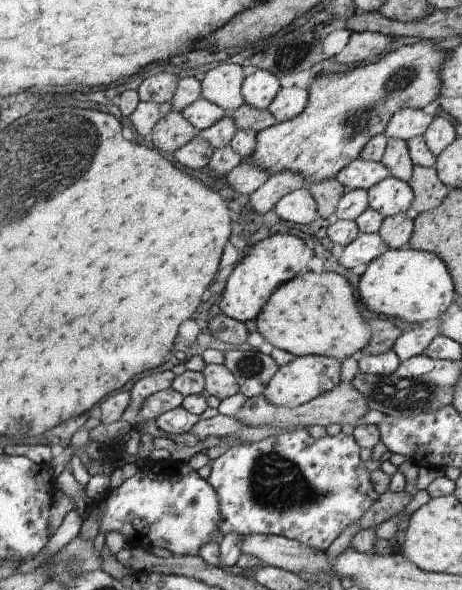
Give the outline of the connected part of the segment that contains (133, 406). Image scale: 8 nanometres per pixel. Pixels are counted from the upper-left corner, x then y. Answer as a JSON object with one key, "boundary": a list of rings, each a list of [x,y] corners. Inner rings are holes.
{"boundary":[[[157,371],[157,373],[151,373],[151,375],[145,375],[145,377],[137,379],[131,386],[129,403],[119,421],[127,422],[129,425],[132,424],[137,417],[139,405],[143,403],[143,399],[157,391],[170,388],[173,379],[174,375],[171,371]]]}

